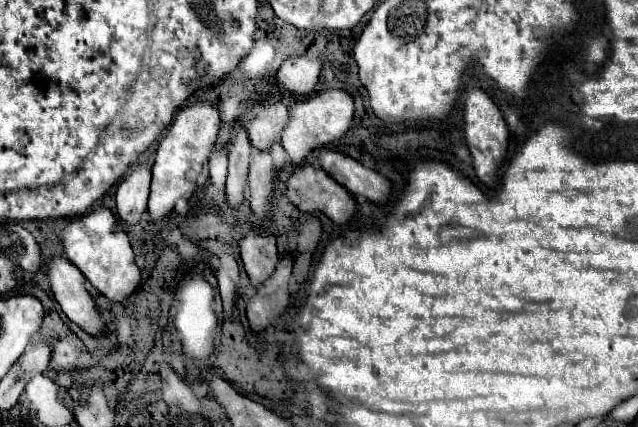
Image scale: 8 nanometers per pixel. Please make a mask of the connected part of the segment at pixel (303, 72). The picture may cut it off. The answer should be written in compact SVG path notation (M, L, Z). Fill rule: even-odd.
M307 55L289 57L281 65L277 79L287 91L291 91L295 95L309 95L313 91L313 87L317 85L321 65L323 63L319 57L307 57Z

